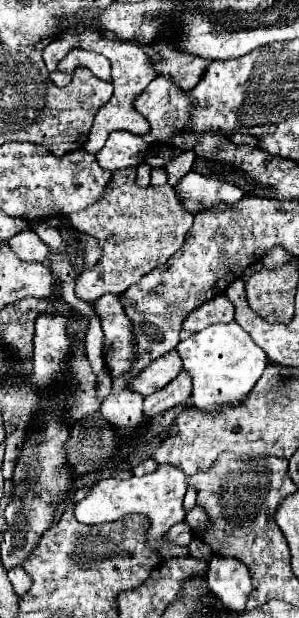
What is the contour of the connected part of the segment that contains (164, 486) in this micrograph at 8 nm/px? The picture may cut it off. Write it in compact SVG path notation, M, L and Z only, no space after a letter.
M159 464L159 468L153 474L145 474L141 478L131 476L127 480L117 480L117 478L107 478L101 474L93 476L97 484L91 488L89 496L75 506L75 518L83 524L101 524L101 522L111 522L117 518L123 518L125 514L139 512L149 516L151 520L151 546L159 546L159 538L175 524L185 520L185 510L183 510L183 496L187 492L187 474L173 466L173 464Z

